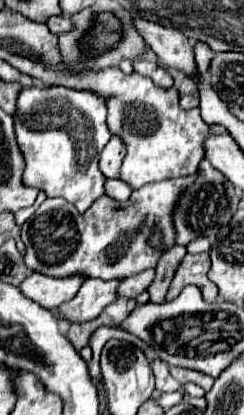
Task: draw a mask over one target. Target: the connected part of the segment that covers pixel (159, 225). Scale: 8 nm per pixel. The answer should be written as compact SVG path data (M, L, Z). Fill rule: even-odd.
M196 174L170 178L164 182L148 184L132 192L124 202L110 198L108 194L100 196L84 214L80 214L64 198L46 198L38 210L22 226L22 242L26 246L24 264L36 272L48 276L68 276L84 274L88 278L118 278L140 274L148 268L156 268L164 252L176 246L174 230L174 210L182 194L198 178ZM162 234L162 246L150 246L150 238ZM124 244L122 254L112 254L110 246Z

